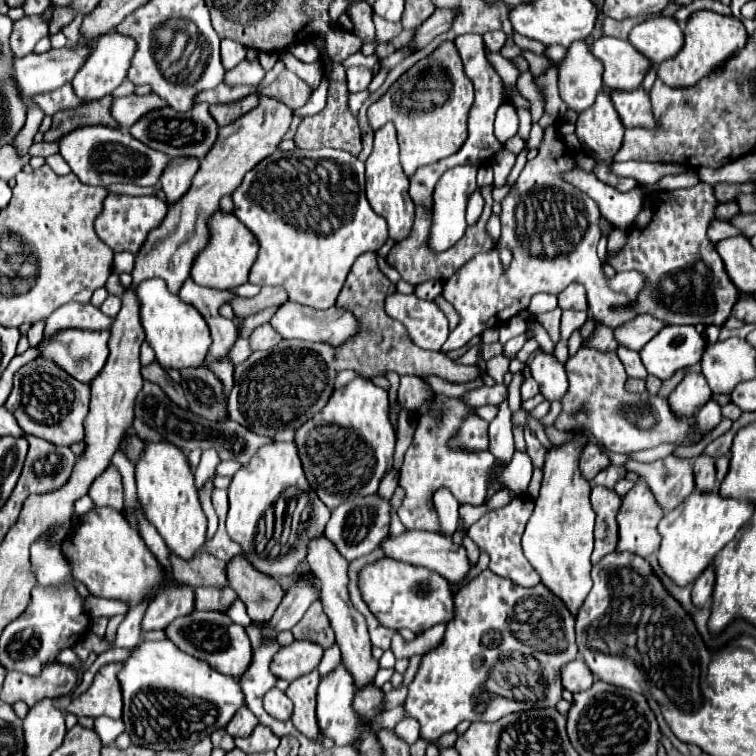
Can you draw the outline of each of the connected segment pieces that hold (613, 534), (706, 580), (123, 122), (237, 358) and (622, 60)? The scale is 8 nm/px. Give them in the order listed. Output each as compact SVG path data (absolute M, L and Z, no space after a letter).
M592 487L592 509L596 511L596 529L594 529L594 553L592 563L598 563L604 555L612 553L618 543L618 523L616 515L620 511L622 497L616 491L606 487Z
M710 565L708 571L704 571L692 587L692 603L696 609L702 609L710 601L712 587L714 587L714 567Z
M154 93L148 95L126 95L120 99L114 99L112 103L112 117L120 123L122 129L130 129L142 115L148 115L150 111L158 111L162 107L168 107L164 99L160 99Z
M238 339L236 343L234 343L234 349L230 351L230 359L232 359L232 363L242 363L242 361L246 361L248 359L248 355L252 353L252 349L250 349L250 343L248 343L248 339Z
M616 37L596 39L590 53L604 63L604 87L610 91L634 91L652 65L628 41Z

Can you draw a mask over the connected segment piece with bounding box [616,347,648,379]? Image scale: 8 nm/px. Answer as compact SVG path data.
M618 347L616 353L618 353L618 359L622 361L628 377L646 379L648 373L646 373L646 369L644 369L644 365L642 365L642 361L640 361L640 355L638 355L636 351L632 351L632 349L628 349L628 347Z

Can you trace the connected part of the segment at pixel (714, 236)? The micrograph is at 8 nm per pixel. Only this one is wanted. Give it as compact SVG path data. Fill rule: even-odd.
M714 219L708 227L708 239L712 243L718 243L722 239L728 239L728 237L736 237L736 235L742 235L742 231L738 231L734 225L726 223L726 221L718 221Z

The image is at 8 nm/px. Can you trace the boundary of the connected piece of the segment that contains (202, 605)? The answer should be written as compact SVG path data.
M198 587L196 589L196 609L198 611L220 611L226 613L228 607L238 599L234 589L214 589L214 587Z

